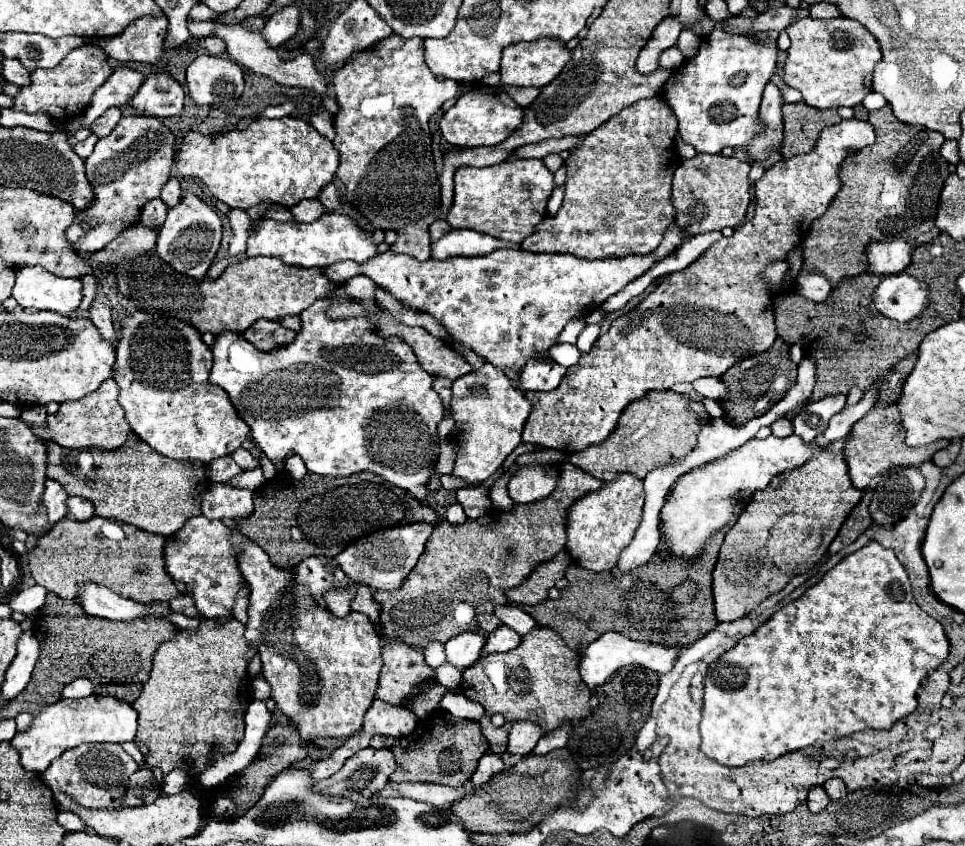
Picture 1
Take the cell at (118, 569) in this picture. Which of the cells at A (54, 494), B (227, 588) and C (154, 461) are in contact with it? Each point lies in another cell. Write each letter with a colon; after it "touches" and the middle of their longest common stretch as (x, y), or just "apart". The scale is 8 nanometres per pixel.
A: touches (59, 520)
B: touches (164, 561)
C: touches (148, 531)

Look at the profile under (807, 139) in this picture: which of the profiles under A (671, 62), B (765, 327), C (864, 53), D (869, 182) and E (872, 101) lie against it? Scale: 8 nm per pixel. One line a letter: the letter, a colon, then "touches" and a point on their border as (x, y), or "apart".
A: apart
B: touches (815, 144)
C: touches (819, 108)
D: apart
E: apart

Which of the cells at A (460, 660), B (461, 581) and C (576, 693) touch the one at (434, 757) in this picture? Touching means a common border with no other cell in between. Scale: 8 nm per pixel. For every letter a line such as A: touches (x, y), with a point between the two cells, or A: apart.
A: apart
B: apart
C: touches (483, 736)

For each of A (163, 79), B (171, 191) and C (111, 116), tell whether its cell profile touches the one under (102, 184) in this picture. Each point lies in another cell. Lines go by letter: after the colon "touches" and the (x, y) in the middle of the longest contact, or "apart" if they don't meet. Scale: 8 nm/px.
A: touches (148, 115)
B: touches (163, 186)
C: touches (112, 129)

